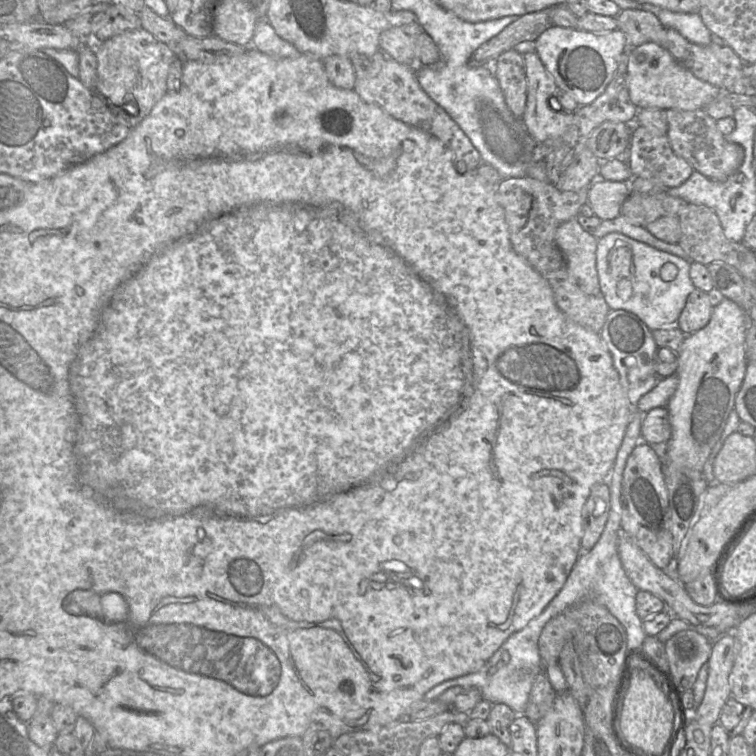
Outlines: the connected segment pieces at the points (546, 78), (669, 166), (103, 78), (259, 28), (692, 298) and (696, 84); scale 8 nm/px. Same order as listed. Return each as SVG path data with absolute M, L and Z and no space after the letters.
M536 51L524 54L523 58L527 78L527 102L522 119L526 128L537 144L559 138L571 125L575 113L555 111L550 108L549 98L554 97L558 90L552 76L547 72Z
M642 125L631 136L629 168L633 177L655 180L667 188L680 186L694 170L674 153L667 135L653 135Z
M143 28L127 30L101 43L92 40L92 45L97 59L96 91L127 121L131 130L166 94L169 67L180 55Z
M267 19L257 22L250 47L275 58L296 58L301 54L277 35Z
M695 288L688 295L685 306L677 319L677 328L684 335L700 330L708 323L712 308L708 294Z
M648 42L628 48L629 96L639 109L658 108L691 111L703 109L720 95L720 88L696 78L679 64L664 47Z

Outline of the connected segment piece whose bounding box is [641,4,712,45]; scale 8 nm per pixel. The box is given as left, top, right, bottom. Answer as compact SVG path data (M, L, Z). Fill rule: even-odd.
M651 4L641 5L643 10L652 11L665 28L677 30L688 41L698 45L711 43L712 32L704 24L699 13L674 12Z

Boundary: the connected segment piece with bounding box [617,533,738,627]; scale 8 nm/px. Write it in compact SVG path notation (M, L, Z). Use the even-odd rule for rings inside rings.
M623 533L617 544L618 555L626 575L638 590L650 592L661 599L673 616L678 617L693 626L716 627L726 617L737 617L737 606L716 601L709 606L696 604L688 595L682 584L673 574L672 570L657 568L642 550L627 538Z

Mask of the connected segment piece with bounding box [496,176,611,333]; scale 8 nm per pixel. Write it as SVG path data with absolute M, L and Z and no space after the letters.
M528 176L511 177L502 179L496 191L496 200L504 210L512 248L548 282L557 307L576 324L600 333L611 309L602 295L589 295L579 287L570 275L555 239L556 230L562 223L576 219L580 207L587 201L588 188L560 191L553 184Z

